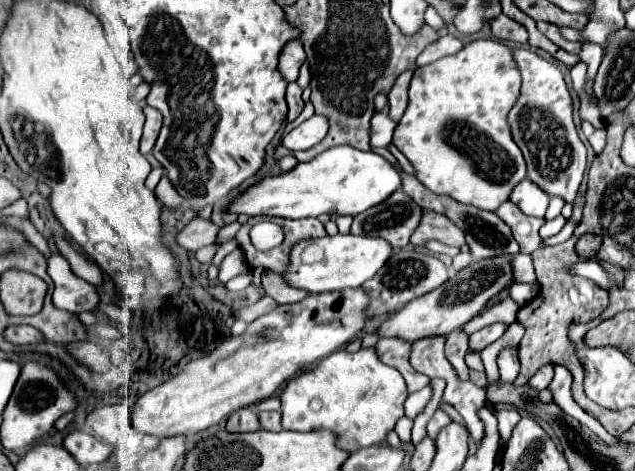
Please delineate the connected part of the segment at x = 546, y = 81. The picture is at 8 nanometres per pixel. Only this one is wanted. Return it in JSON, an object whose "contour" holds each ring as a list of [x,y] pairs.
{"contour":[[[525,49],[515,50],[513,58],[521,70],[523,82],[519,100],[513,104],[507,122],[515,144],[525,156],[527,176],[549,196],[563,196],[567,202],[573,202],[585,172],[587,154],[573,124],[573,98],[565,86],[561,70],[549,60]]]}

